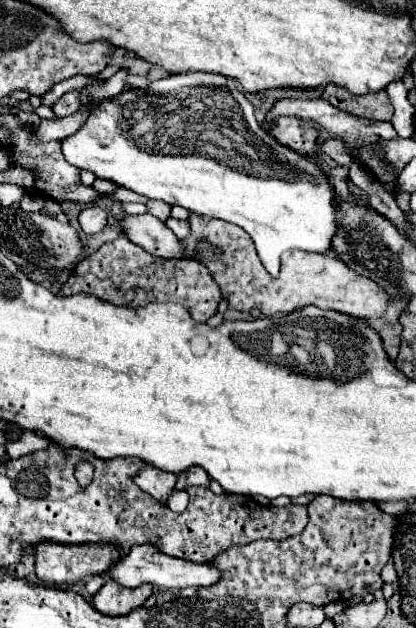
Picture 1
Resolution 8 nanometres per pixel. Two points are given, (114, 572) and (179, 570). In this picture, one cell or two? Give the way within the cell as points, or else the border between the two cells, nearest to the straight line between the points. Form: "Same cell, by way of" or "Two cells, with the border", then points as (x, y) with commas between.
Same cell, by way of (130, 563), (141, 563), (155, 571)

